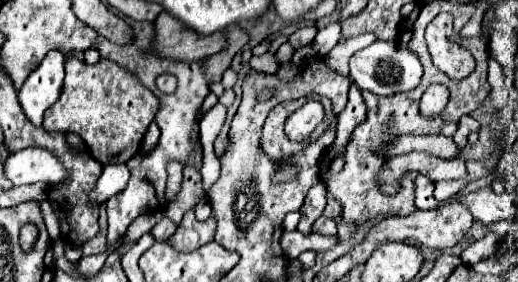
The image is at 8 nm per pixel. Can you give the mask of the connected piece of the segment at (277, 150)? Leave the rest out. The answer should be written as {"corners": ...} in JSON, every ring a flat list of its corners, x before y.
{"corners":[[298,98,298,100,288,100,288,102,280,102,266,118,264,126,262,126,262,138,260,138,260,146,264,150,264,154,268,154,268,158,272,162,278,164,286,164,298,150,302,150,308,142,292,142,286,138,282,126,286,120,286,114,294,112,296,108,300,108,306,102,306,98]]}

